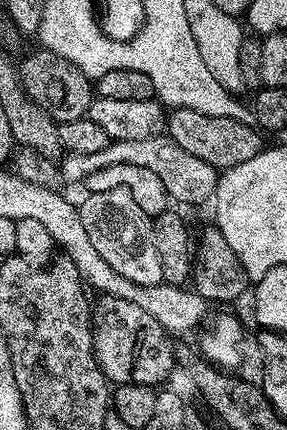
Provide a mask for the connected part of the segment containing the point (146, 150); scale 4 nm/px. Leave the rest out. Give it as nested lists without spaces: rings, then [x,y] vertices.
[[[164,133],[145,137],[142,141],[121,141],[113,139],[107,142],[105,149],[97,149],[97,153],[88,155],[66,156],[63,163],[63,175],[69,182],[86,181],[90,175],[97,173],[97,169],[105,169],[105,165],[141,165],[141,169],[150,169],[165,185],[168,200],[179,203],[203,203],[212,198],[215,187],[221,182],[220,172],[201,157],[193,157],[193,153],[185,153],[177,141],[173,141]]]

